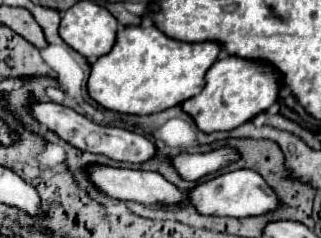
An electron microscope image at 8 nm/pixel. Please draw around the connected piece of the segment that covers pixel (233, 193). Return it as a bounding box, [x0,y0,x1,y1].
[191,170,283,216]

